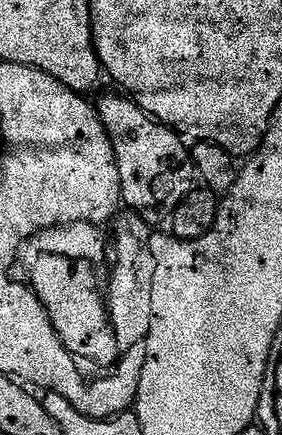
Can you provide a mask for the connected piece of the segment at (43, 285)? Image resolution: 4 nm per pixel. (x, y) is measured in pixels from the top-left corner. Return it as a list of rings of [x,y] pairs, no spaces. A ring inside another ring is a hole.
[[[75,258],[69,260],[41,260],[41,264],[37,264],[37,292],[41,292],[41,301],[53,322],[54,330],[64,336],[70,348],[85,353],[87,356],[93,356],[93,359],[111,360],[113,358],[113,337],[109,332],[111,328],[106,327],[105,316],[102,315],[106,309],[106,301],[101,294],[96,292],[88,268],[81,267]]]

